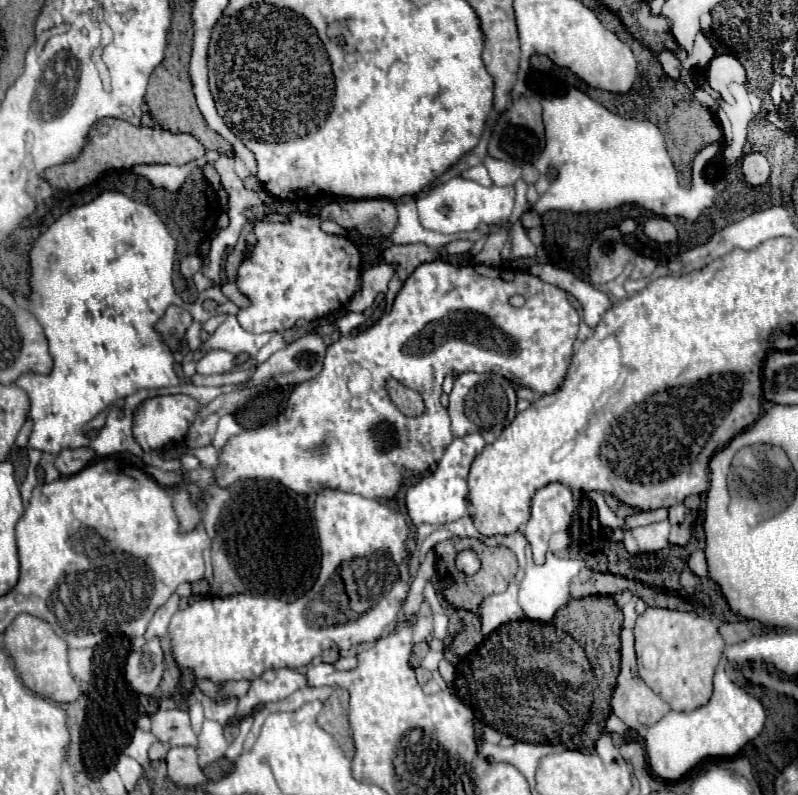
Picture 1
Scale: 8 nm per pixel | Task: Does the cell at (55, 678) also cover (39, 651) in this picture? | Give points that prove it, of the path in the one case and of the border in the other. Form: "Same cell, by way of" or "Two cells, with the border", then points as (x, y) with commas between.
Same cell, by way of (44, 668)

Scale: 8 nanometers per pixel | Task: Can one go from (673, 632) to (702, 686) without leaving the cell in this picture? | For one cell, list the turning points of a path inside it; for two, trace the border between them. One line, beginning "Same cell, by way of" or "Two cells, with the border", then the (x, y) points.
Same cell, by way of (684, 654)

